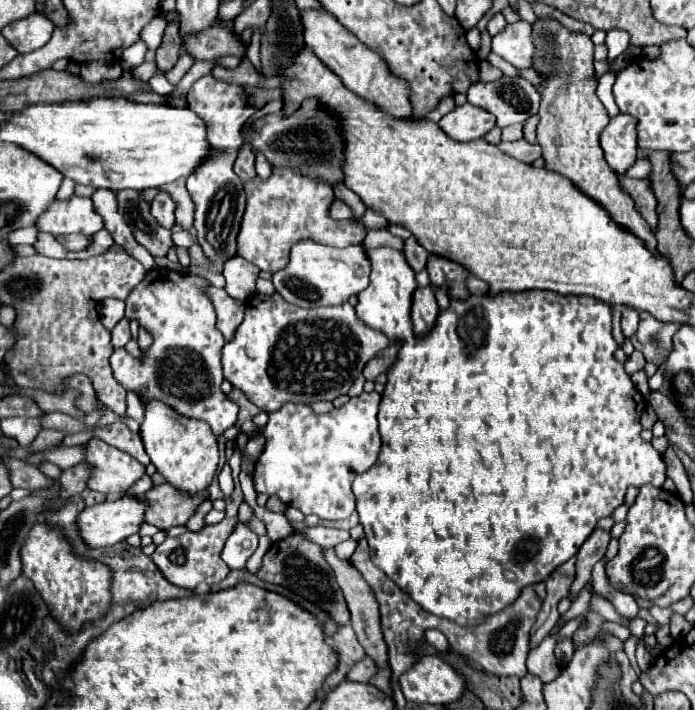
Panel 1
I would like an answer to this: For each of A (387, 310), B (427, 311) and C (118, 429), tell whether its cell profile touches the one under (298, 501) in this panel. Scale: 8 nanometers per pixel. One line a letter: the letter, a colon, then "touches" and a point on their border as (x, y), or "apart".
A: apart
B: apart
C: apart

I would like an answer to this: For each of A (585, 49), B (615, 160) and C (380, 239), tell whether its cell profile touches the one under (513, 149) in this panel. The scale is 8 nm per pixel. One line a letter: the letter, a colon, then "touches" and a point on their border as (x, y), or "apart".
A: touches (540, 148)
B: apart
C: apart

